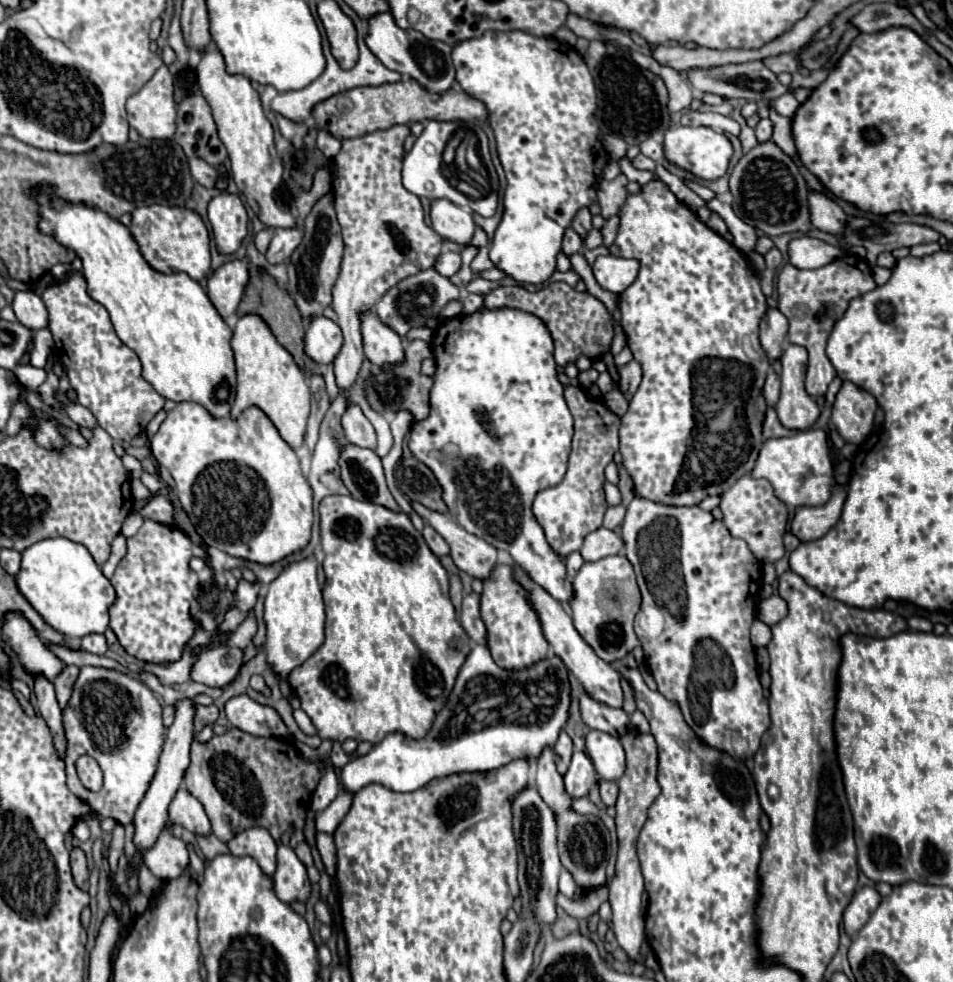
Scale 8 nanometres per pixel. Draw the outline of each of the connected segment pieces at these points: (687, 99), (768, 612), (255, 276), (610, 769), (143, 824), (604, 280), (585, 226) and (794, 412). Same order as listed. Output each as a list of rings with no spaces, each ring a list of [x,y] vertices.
[[[633,53],[635,61],[647,69],[651,69],[651,73],[659,75],[669,91],[669,103],[667,103],[667,109],[671,113],[677,113],[677,111],[683,111],[691,105],[693,101],[693,89],[691,85],[687,85],[687,81],[681,77],[679,71],[671,69],[669,65],[661,65],[657,63],[653,57],[649,55],[641,55],[641,53]]]
[[[775,593],[775,595],[767,597],[767,599],[763,599],[763,601],[757,605],[755,613],[757,613],[757,619],[759,619],[759,621],[763,621],[765,625],[771,627],[771,625],[775,625],[777,621],[781,621],[781,619],[787,615],[787,605],[785,605],[785,601]]]
[[[251,273],[251,281],[247,285],[247,291],[245,291],[245,297],[237,309],[237,317],[243,317],[243,315],[259,315],[267,325],[269,329],[273,331],[273,335],[277,337],[277,341],[291,353],[291,357],[295,359],[295,363],[299,365],[299,369],[305,373],[305,375],[321,375],[321,369],[319,365],[315,365],[307,355],[305,355],[305,325],[303,325],[303,319],[297,311],[297,305],[295,301],[291,299],[291,295],[285,291],[285,289],[279,289],[275,285],[275,281],[265,275],[265,273]]]
[[[589,731],[587,753],[601,779],[615,781],[623,777],[627,769],[627,759],[617,737],[611,737],[609,733],[603,731]]]
[[[183,697],[175,703],[175,721],[167,729],[167,739],[165,739],[165,747],[163,747],[163,753],[161,753],[161,759],[159,759],[157,773],[155,773],[155,777],[151,781],[151,787],[145,793],[145,797],[143,797],[143,801],[141,801],[137,813],[135,813],[135,819],[133,819],[133,825],[135,825],[135,833],[133,833],[135,857],[125,867],[127,877],[139,875],[139,869],[143,867],[143,849],[151,849],[151,845],[155,845],[155,841],[159,839],[163,827],[169,821],[169,805],[171,805],[175,793],[179,791],[181,781],[185,777],[185,771],[191,763],[191,743],[193,743],[193,737],[195,737],[195,731],[193,731],[195,711],[197,711],[197,703],[189,697]]]
[[[603,255],[597,257],[593,263],[593,275],[597,283],[615,295],[623,293],[637,279],[637,273],[639,273],[639,263],[635,259]]]
[[[581,207],[581,209],[577,211],[571,227],[573,227],[581,237],[585,237],[585,233],[591,229],[591,213],[589,213],[587,207]]]
[[[789,343],[781,357],[781,397],[775,407],[779,421],[787,429],[811,427],[821,409],[815,399],[805,391],[805,369],[807,369],[807,349]]]

